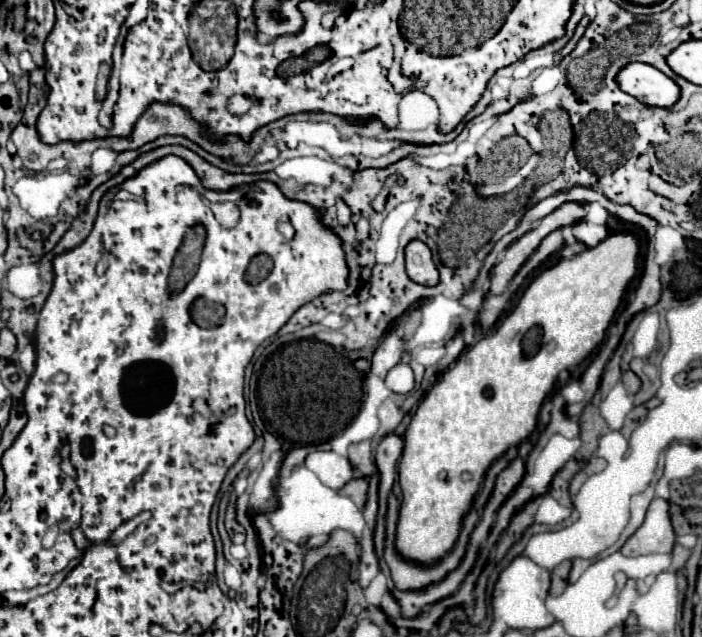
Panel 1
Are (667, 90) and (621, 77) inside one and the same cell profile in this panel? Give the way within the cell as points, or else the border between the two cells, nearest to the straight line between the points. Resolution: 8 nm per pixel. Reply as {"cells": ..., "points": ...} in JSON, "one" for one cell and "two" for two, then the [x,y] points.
{"cells":"one","points":[[640,74]]}

